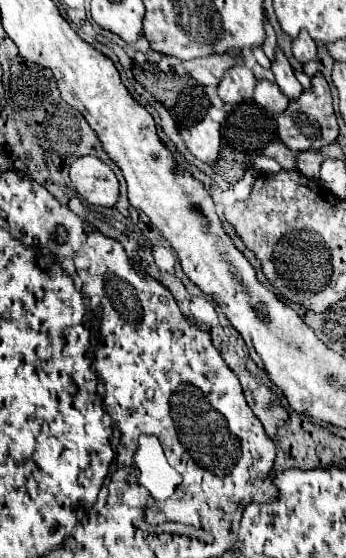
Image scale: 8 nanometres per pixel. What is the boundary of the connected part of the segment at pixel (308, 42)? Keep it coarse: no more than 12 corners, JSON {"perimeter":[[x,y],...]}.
{"perimeter":[[308,31],[292,41],[292,53],[300,63],[316,59],[316,43]]}

